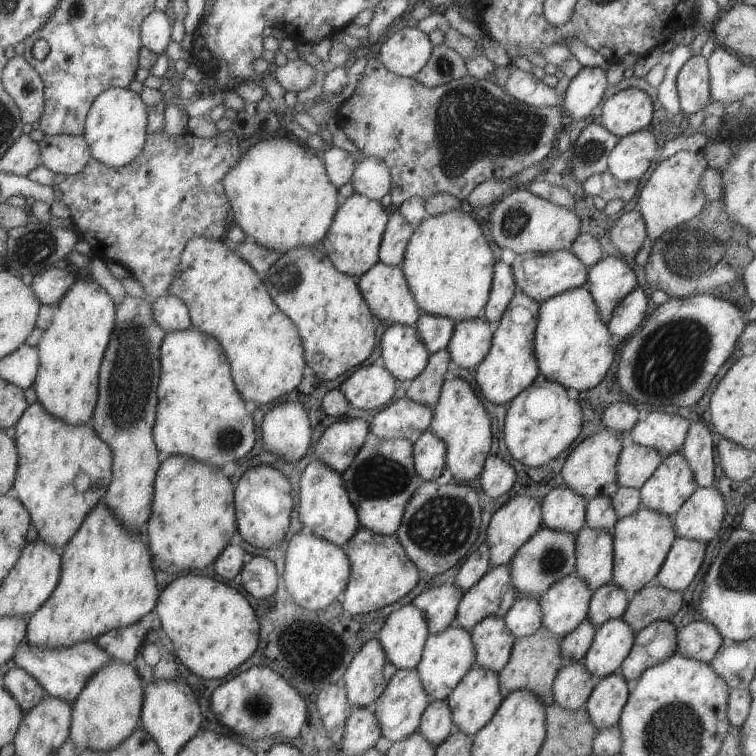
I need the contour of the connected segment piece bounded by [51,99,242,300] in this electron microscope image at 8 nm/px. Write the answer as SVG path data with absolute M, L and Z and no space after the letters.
M163 99L161 102L154 104L152 107L148 107L147 126L146 126L146 139L142 151L129 162L129 164L120 167L108 167L101 164L98 160L91 157L87 164L74 175L67 175L65 180L58 184L53 184L52 191L56 200L61 201L67 208L69 208L70 219L77 232L77 235L81 240L84 240L89 244L92 258L102 259L104 262L111 261L121 265L129 275L133 277L143 288L144 296L147 300L158 299L159 297L168 294L170 282L173 280L176 273L176 266L179 264L179 259L187 244L188 240L193 237L207 237L208 239L221 239L225 236L225 230L230 223L230 202L226 197L223 190L222 178L223 175L238 161L238 158L242 155L237 146L237 137L228 129L226 131L218 131L212 138L203 138L195 136L188 130L183 130L181 133L175 136L169 136L162 127L164 121L164 108L168 101Z

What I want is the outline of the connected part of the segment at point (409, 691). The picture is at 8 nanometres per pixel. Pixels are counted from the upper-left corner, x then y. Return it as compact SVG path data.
M415 667L405 670L396 669L390 679L384 683L384 689L374 700L373 714L378 720L382 736L394 743L418 730L421 713L430 702Z

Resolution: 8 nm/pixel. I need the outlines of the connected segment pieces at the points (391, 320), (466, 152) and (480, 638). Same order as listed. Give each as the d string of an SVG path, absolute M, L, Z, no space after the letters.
M378 260L356 279L358 289L371 314L383 325L387 327L392 324L413 325L417 318L420 318L419 307L398 265L386 265Z
M370 59L366 62L363 73L359 76L353 93L337 106L335 119L336 126L341 128L346 138L351 140L353 144L367 157L378 158L385 163L391 177L391 186L389 189L389 196L391 208L397 208L404 200L412 196L418 196L425 200L437 193L452 194L460 201L466 199L468 194L484 180L506 180L514 175L517 175L524 168L531 165L539 165L543 162L553 151L555 147L555 139L557 133L560 131L563 119L566 118L563 110L559 107L534 107L509 96L502 87L495 84L491 80L478 79L467 74L464 77L449 81L441 86L428 87L417 82L413 77L400 77L392 72L389 72L383 63L378 59Z
M488 616L470 630L474 644L475 665L496 673L509 660L514 636L507 630L503 617Z

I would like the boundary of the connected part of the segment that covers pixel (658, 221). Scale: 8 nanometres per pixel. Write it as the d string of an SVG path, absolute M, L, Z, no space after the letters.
M677 151L656 164L639 192L636 210L643 217L647 236L657 240L663 232L692 219L703 208L706 198L701 192L699 177L707 167L701 151Z

